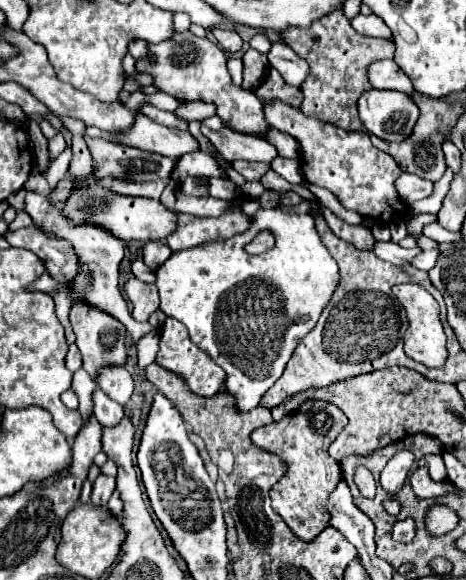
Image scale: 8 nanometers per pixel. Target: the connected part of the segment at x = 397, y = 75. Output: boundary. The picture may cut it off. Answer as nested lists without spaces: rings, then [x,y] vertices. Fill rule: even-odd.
[[[379,60],[369,66],[369,80],[377,90],[397,90],[413,96],[415,88],[407,74],[393,60]]]

